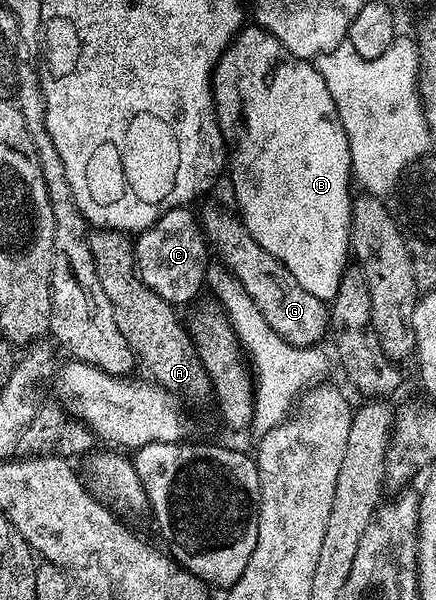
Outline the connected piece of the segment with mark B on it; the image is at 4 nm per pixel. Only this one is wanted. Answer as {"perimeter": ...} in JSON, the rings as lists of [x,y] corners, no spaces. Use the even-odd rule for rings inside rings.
{"perimeter":[[[251,26],[241,27],[237,32],[236,37],[228,43],[228,49],[220,56],[220,61],[217,62],[216,68],[212,71],[212,104],[216,107],[216,121],[224,135],[224,142],[227,151],[230,153],[230,172],[232,168],[232,188],[236,191],[236,204],[238,215],[244,221],[246,230],[254,238],[254,242],[258,242],[258,246],[262,246],[262,250],[266,250],[266,254],[274,254],[274,258],[278,258],[278,262],[282,262],[282,266],[286,266],[286,270],[290,270],[290,274],[294,274],[294,278],[298,278],[298,283],[305,286],[310,286],[310,290],[314,290],[314,294],[322,294],[329,298],[335,298],[336,295],[344,288],[342,286],[342,274],[344,269],[350,264],[350,245],[352,242],[352,201],[354,199],[354,177],[352,175],[352,159],[350,158],[350,142],[346,136],[346,130],[342,126],[342,122],[338,118],[338,110],[334,106],[334,98],[330,98],[330,89],[326,86],[326,78],[322,78],[322,74],[316,69],[315,63],[311,60],[303,60],[294,54],[290,54],[290,50],[286,50],[286,46],[282,46],[282,42],[278,42],[278,38],[274,38],[262,27]]]}

